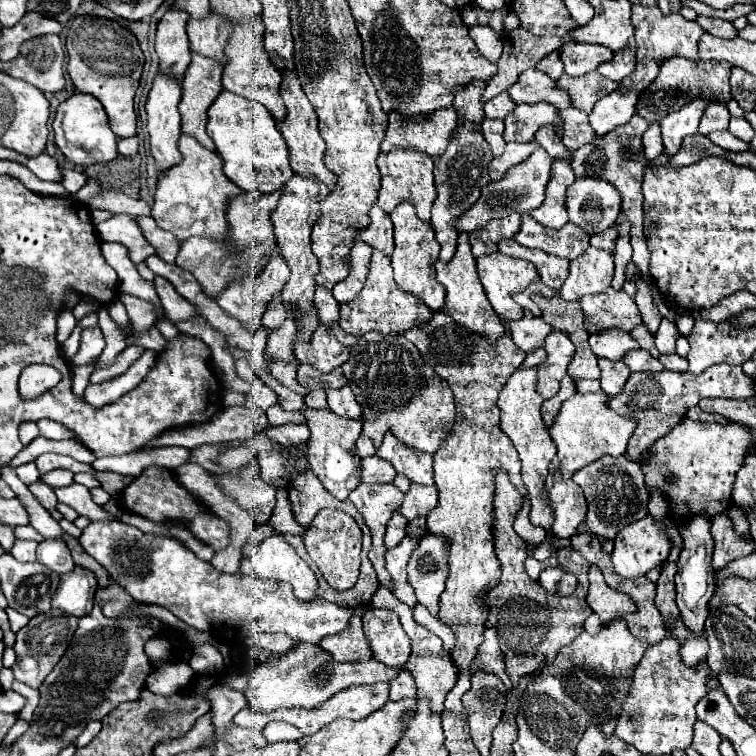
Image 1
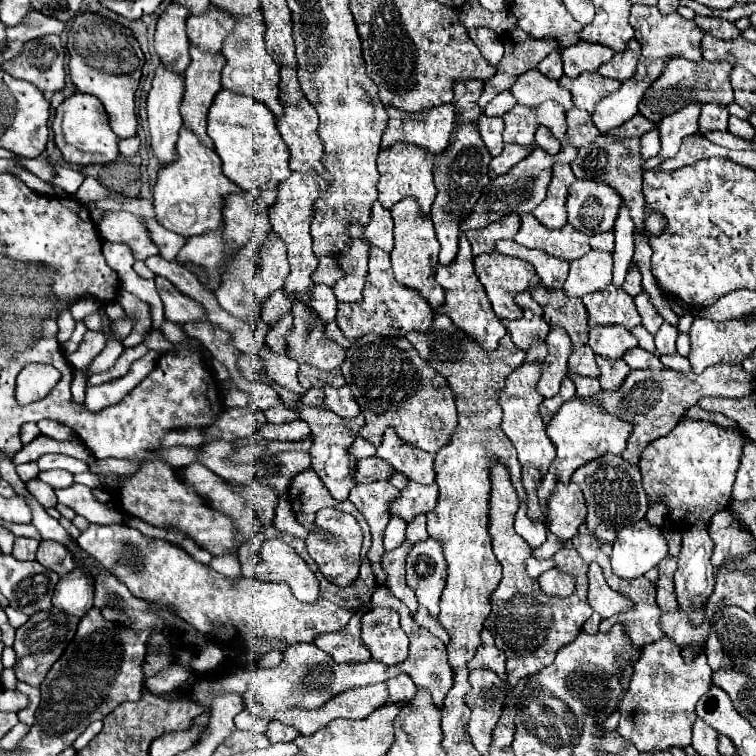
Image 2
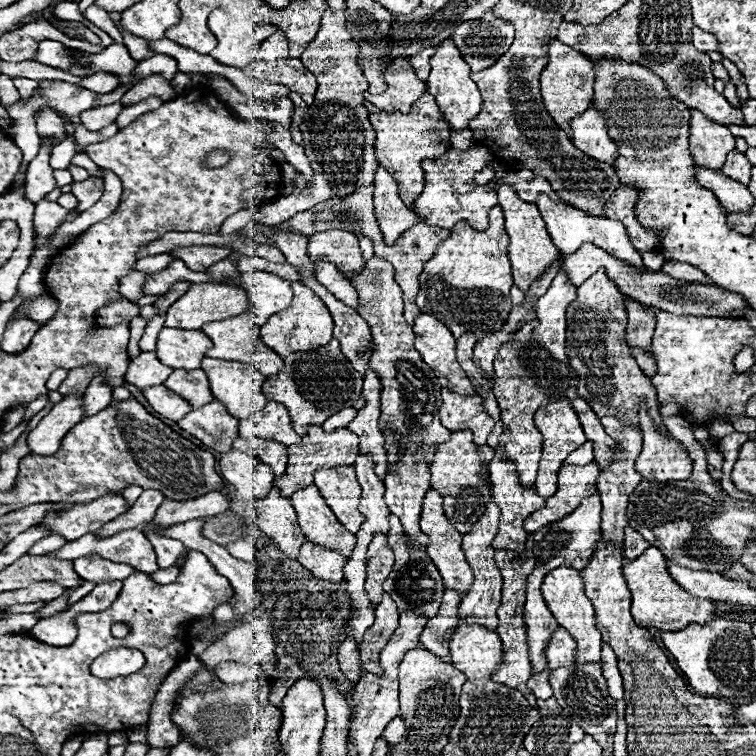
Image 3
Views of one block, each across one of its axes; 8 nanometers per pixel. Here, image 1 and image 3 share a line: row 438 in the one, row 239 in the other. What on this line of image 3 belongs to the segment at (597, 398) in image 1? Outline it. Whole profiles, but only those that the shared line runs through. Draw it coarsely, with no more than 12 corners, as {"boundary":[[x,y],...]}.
{"boundary":[[540,194],[536,206],[562,256],[592,242],[644,268],[622,222]]}

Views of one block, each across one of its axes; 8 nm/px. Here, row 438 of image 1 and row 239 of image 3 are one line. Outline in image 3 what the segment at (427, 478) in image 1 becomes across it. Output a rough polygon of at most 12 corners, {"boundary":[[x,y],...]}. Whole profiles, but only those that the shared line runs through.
{"boundary":[[384,168],[374,178],[374,214],[386,244],[422,220],[400,200]]}

